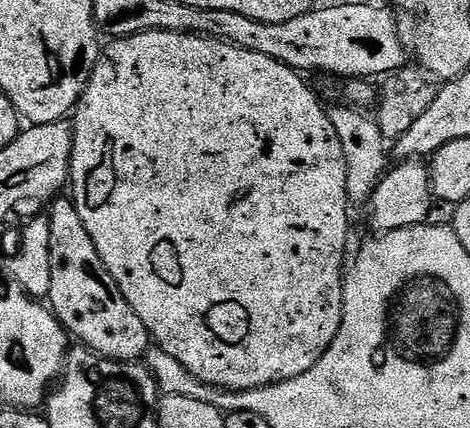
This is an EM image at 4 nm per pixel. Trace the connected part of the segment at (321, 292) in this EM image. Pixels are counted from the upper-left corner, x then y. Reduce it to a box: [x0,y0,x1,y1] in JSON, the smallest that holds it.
[69,31,351,391]

